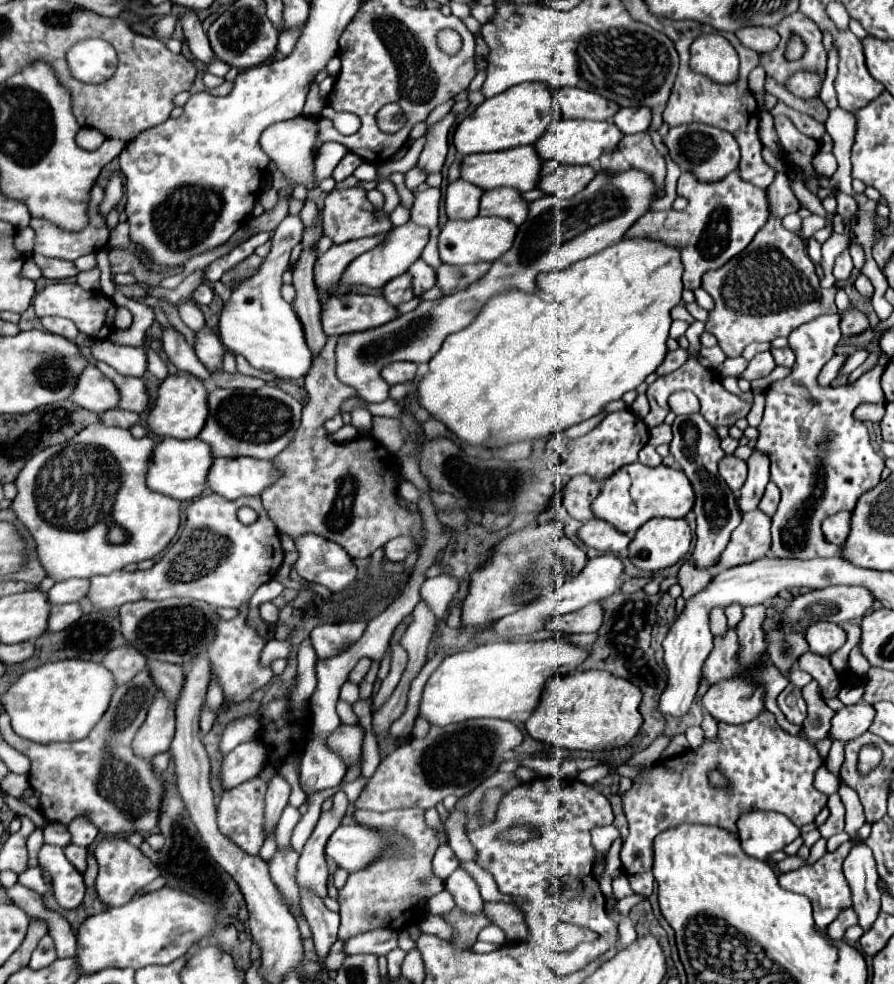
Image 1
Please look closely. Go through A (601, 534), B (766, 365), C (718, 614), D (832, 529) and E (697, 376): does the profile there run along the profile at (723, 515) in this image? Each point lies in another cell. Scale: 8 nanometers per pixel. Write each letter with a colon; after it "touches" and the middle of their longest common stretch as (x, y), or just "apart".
A: apart
B: apart
C: apart
D: apart
E: touches (707, 421)

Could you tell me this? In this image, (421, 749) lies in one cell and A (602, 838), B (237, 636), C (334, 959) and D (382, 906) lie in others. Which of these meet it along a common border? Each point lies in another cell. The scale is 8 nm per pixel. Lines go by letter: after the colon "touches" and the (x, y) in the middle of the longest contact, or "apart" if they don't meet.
A: apart
B: apart
C: apart
D: touches (390, 810)

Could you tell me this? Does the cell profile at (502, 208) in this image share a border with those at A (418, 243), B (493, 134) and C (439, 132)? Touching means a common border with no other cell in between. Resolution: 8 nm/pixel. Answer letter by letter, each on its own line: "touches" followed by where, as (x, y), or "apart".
A: apart
B: apart
C: apart

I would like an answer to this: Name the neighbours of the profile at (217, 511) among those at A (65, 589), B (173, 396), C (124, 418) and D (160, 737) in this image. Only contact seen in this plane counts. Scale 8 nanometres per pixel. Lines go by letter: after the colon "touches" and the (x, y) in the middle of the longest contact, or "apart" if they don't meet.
A: touches (87, 589)
B: apart
C: apart
D: apart

